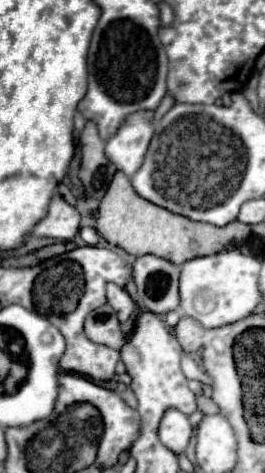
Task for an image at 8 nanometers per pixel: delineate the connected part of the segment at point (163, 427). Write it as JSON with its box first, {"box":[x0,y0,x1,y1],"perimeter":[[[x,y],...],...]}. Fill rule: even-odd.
{"box":[159,409,193,455],"perimeter":[[[179,409],[165,411],[161,425],[159,425],[159,439],[167,449],[171,449],[177,455],[183,453],[185,447],[189,445],[191,433],[193,433],[193,429],[191,429],[189,417],[185,413],[181,413]]]}

